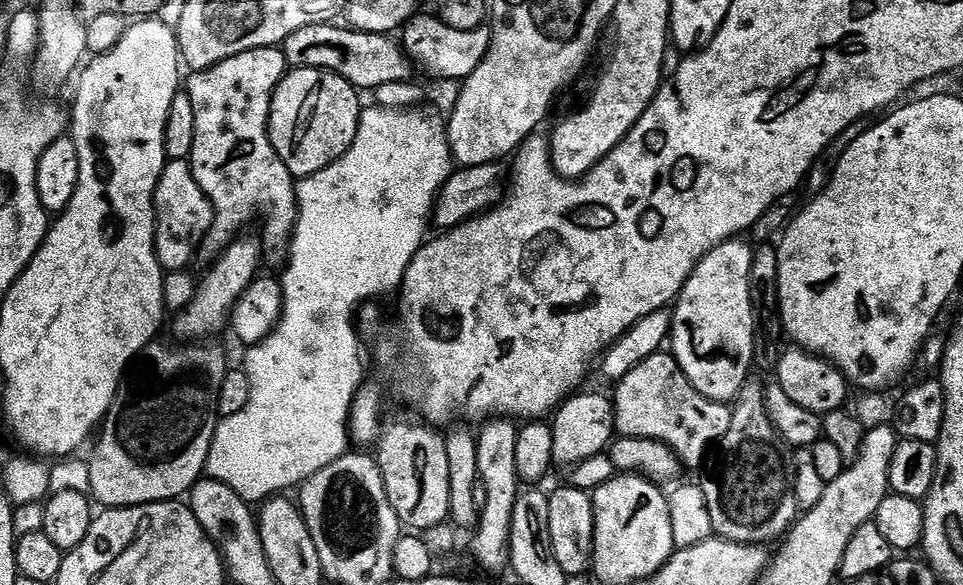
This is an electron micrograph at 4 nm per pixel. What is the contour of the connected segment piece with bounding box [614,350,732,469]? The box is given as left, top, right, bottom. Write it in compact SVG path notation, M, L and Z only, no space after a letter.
M667 351L655 352L634 366L634 370L618 381L615 388L615 431L621 437L657 440L676 453L685 469L698 467L708 447L723 440L726 430L730 430L732 408L727 403L703 396L686 378L676 357Z

